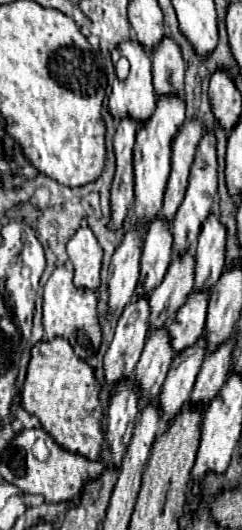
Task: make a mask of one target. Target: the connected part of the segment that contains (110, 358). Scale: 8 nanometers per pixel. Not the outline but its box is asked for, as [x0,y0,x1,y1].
[105,296,151,386]

